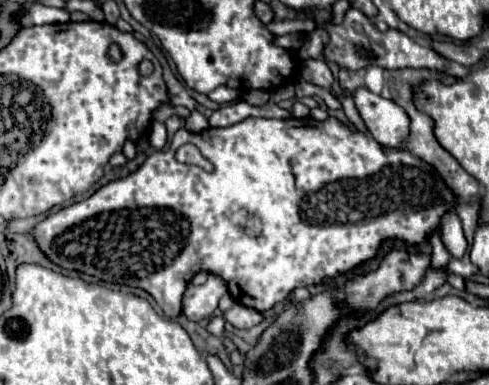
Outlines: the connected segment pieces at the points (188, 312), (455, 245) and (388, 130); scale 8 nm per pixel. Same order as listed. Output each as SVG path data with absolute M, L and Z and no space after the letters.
M209 274L207 282L201 286L189 284L183 296L183 314L195 322L213 316L217 302L225 292L227 284L223 278L219 278L219 274Z
M449 212L443 216L443 226L441 226L441 240L447 248L447 252L453 258L461 258L467 250L467 240L461 228L461 220L455 212Z
M367 88L353 92L355 108L359 110L369 134L383 146L401 146L409 134L409 116L393 100L381 98Z

